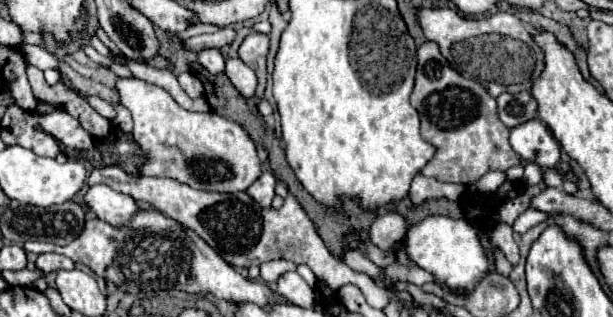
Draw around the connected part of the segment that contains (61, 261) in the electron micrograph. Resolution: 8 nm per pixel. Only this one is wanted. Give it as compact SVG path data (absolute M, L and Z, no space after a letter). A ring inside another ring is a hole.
M40 254L38 260L36 260L36 266L44 272L56 272L60 268L66 268L66 270L72 270L74 268L74 260L70 260L68 256L62 256L62 254Z

